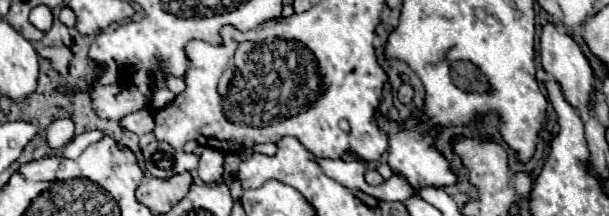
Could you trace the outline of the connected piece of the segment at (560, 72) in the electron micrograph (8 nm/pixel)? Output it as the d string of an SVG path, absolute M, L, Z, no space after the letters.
M545 24L543 30L541 30L541 38L539 38L539 54L541 54L541 66L543 66L543 70L547 74L551 74L559 82L559 86L561 86L563 96L567 98L567 102L573 108L587 106L589 104L589 96L593 92L593 88L591 88L593 70L589 66L589 60L581 52L579 44L569 34L565 34L557 24Z

